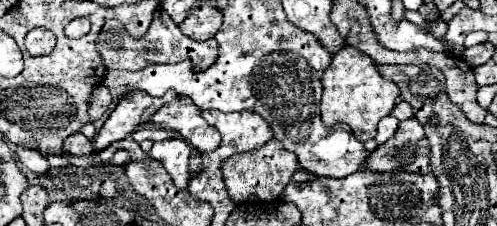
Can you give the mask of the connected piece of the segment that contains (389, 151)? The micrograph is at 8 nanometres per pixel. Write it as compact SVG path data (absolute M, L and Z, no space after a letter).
M414 117L400 121L396 133L368 155L362 169L374 173L428 173L430 145L422 125Z

